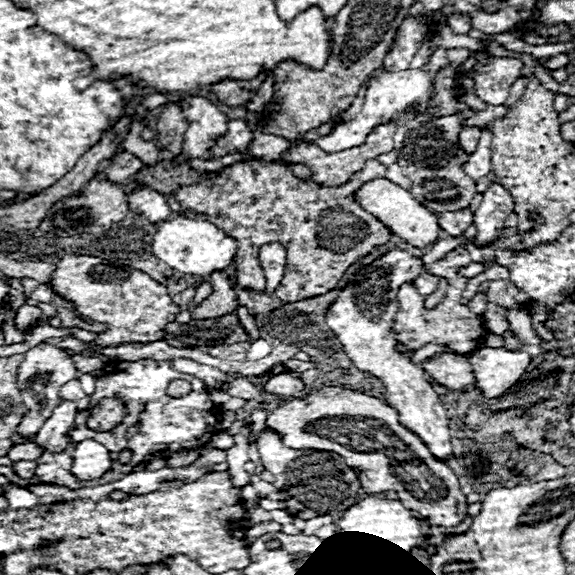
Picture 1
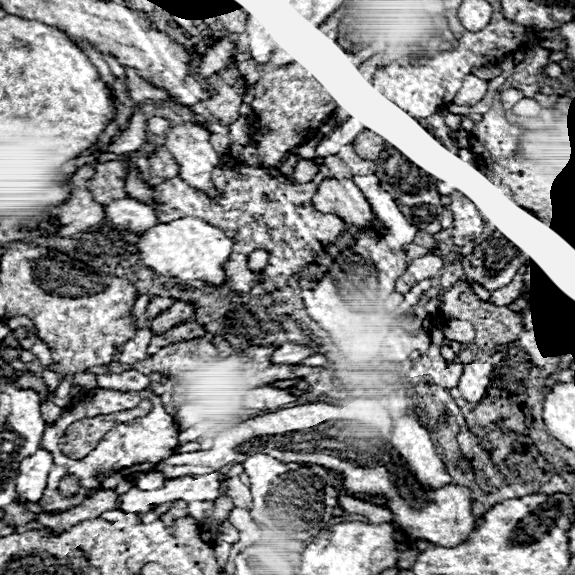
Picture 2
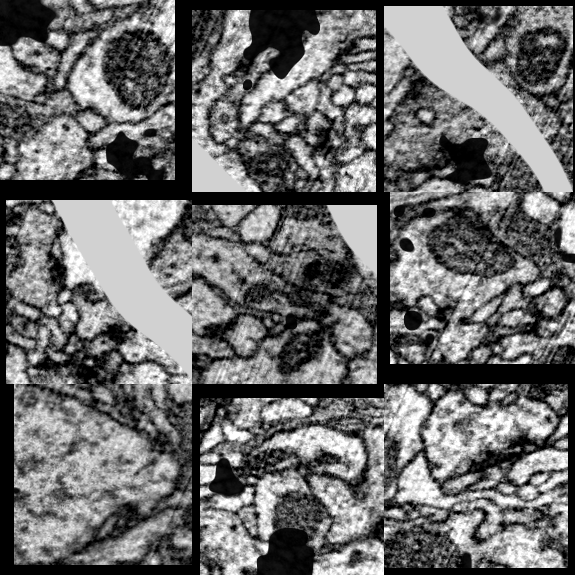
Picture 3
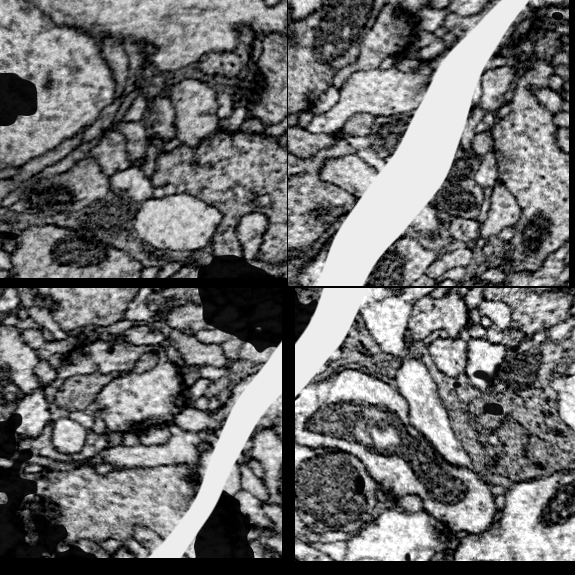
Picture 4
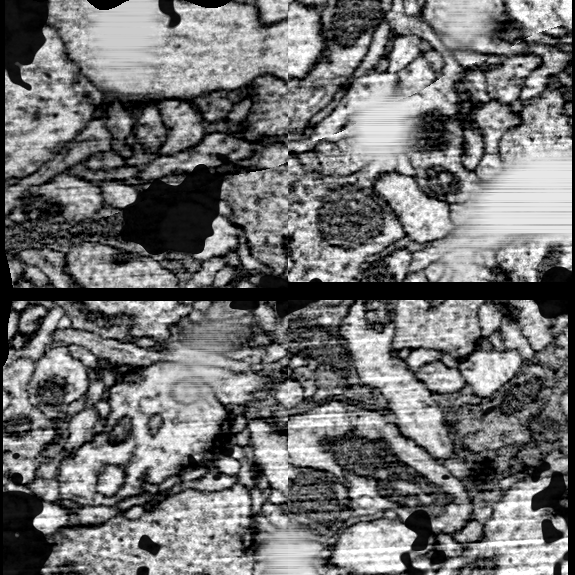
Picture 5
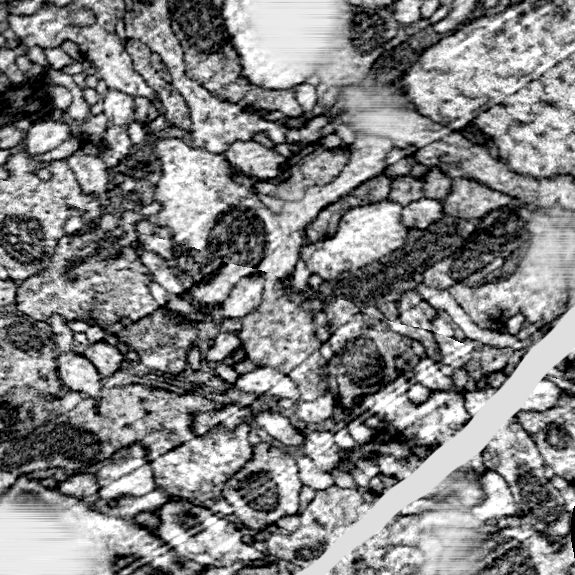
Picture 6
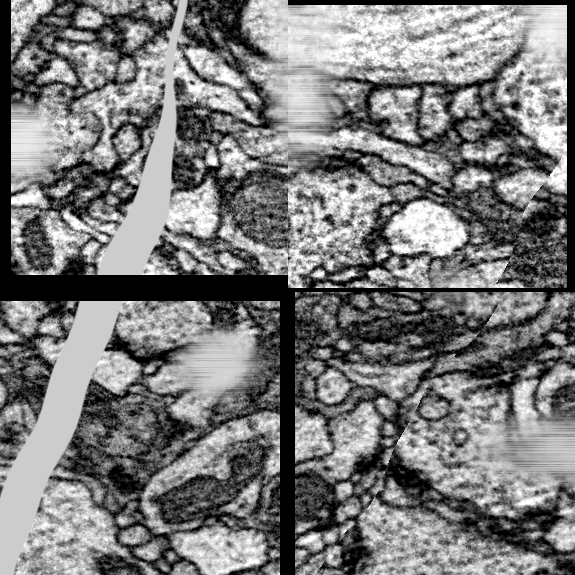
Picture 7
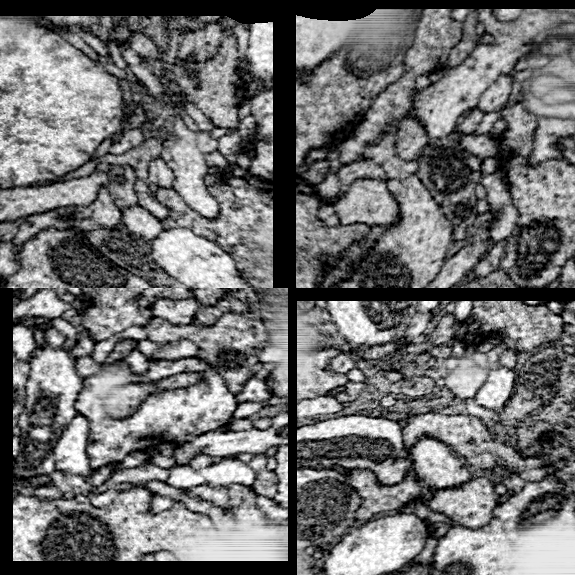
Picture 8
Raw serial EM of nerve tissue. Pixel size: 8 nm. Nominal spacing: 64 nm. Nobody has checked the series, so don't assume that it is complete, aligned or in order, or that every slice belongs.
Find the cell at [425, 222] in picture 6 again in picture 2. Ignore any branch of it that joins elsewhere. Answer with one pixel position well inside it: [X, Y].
[132, 215]

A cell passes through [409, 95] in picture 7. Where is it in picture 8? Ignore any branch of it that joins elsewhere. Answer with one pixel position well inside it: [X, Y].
[181, 153]

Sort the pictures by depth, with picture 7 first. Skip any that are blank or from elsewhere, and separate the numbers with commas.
7, 5, 1, 4, 2, 8, 3, 6

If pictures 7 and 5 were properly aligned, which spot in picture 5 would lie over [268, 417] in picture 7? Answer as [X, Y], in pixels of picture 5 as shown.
[335, 416]

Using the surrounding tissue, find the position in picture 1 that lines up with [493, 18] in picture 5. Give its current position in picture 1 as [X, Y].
[513, 6]

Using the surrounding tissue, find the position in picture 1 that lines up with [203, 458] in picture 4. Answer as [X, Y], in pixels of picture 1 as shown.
[229, 476]

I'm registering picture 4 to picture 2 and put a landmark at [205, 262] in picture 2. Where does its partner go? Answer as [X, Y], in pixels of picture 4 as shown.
[198, 235]

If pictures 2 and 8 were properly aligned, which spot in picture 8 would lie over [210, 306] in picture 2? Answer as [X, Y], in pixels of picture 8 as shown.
[252, 289]

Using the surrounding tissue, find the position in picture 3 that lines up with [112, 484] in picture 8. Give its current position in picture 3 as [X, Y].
[451, 504]

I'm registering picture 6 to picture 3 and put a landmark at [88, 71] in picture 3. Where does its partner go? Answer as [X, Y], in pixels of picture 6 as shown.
[275, 249]

